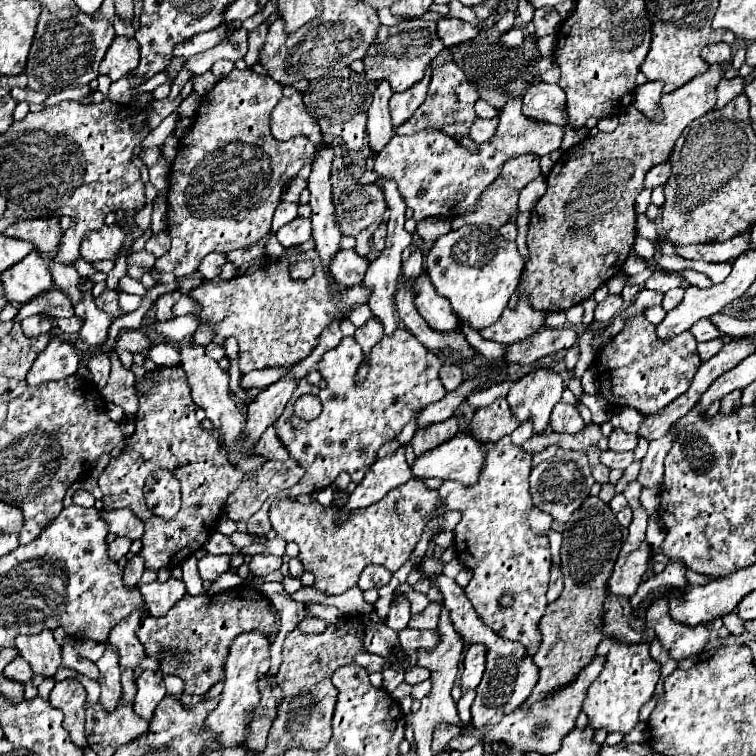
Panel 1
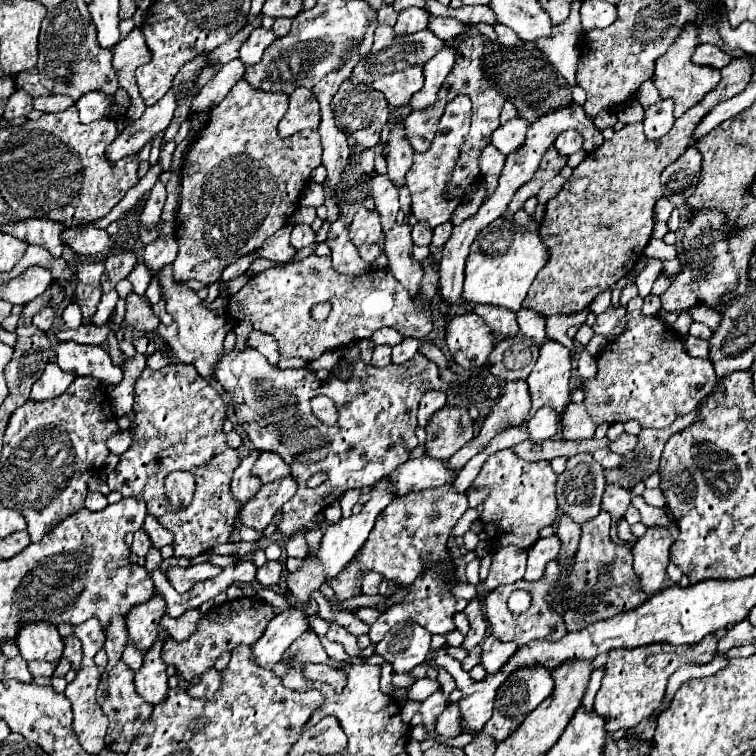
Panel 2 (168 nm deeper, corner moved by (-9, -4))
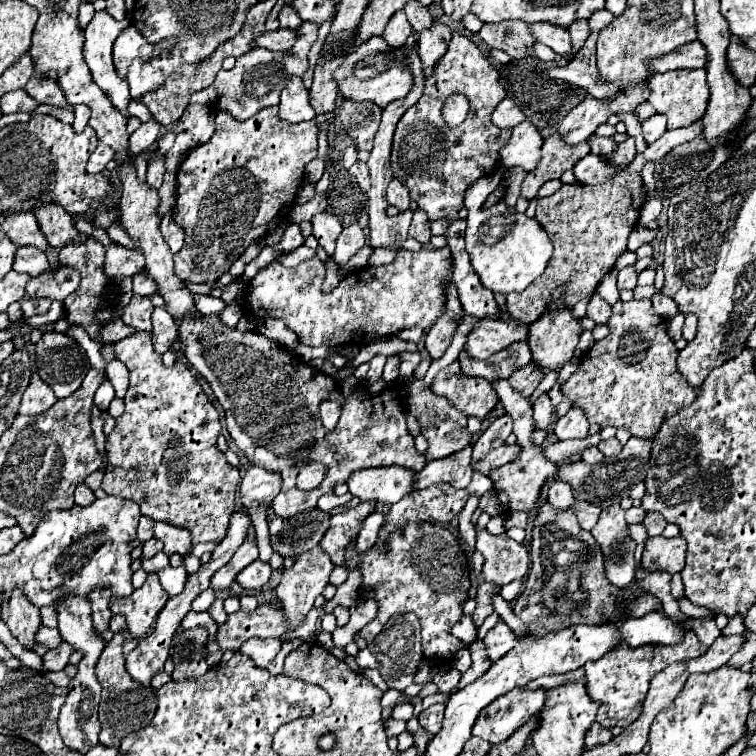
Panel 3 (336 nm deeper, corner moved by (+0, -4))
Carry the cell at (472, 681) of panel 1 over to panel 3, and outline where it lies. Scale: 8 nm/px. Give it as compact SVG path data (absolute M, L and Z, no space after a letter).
M500 620L500 622L486 634L484 642L486 642L486 652L488 652L490 660L496 662L496 660L500 660L506 652L510 652L510 650L516 646L518 638L516 638L516 634L506 626L506 622Z

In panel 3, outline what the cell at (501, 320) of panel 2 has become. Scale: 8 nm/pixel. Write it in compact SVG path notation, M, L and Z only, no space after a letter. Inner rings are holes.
M454 34L446 54L436 62L432 76L426 80L422 98L400 118L392 140L390 166L394 178L410 190L410 198L418 204L420 210L428 214L430 220L444 218L450 224L446 238L454 258L452 280L456 284L458 300L464 312L476 318L494 318L498 314L498 304L492 292L484 288L470 264L470 256L464 248L466 222L458 218L458 212L464 206L466 188L498 168L500 148L504 148L512 136L510 128L498 128L490 120L492 110L506 98L506 94L508 92L502 82L498 64L484 58L484 54L470 38ZM452 94L464 94L470 102L466 120L456 128L446 126L442 118L442 106Z

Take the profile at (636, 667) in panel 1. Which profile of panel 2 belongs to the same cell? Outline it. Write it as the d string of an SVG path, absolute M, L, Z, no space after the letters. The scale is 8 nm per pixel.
M649 644L631 650L623 648L609 652L609 658L605 662L605 676L593 704L595 712L607 718L605 730L609 734L613 734L619 728L635 728L641 720L645 720L649 714L653 714L653 710L661 706L667 678L682 665L677 654L679 646L671 644Z

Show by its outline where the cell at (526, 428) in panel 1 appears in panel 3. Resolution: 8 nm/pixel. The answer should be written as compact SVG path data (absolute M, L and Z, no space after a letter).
M544 392L542 396L536 398L536 402L534 402L534 420L536 420L538 430L546 430L552 424L552 410L554 408L550 404L548 392Z

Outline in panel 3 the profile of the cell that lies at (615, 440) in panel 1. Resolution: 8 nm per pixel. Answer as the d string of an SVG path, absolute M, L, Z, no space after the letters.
M610 438L610 440L602 440L602 442L598 444L598 448L600 448L600 452L602 452L604 456L618 456L620 450L622 450L622 444L620 444L616 438Z

